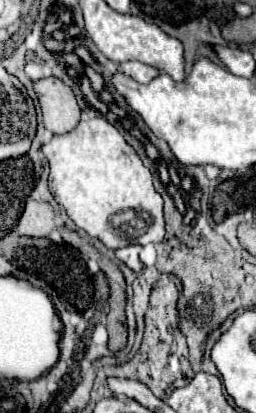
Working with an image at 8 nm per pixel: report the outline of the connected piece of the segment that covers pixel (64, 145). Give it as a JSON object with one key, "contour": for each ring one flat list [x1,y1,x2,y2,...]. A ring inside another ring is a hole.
{"contour":[[105,118,81,120,75,130,63,136,55,136,49,144,45,144,43,154,51,164,49,174,51,194,65,208,69,218,89,236,99,238,107,248,113,250,129,244,149,244,163,240,165,236,163,198,153,188,153,174,111,122,107,122]]}

